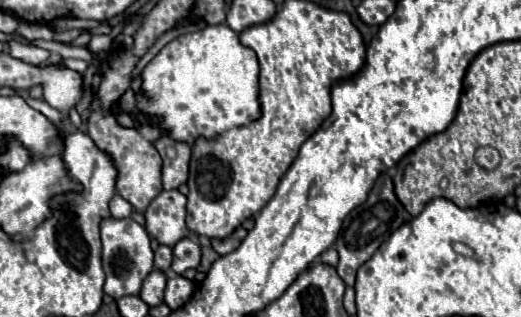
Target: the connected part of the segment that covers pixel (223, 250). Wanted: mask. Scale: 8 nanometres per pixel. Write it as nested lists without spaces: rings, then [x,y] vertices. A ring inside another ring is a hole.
[[[239,229],[239,231],[235,231],[233,235],[229,235],[229,237],[221,239],[221,241],[219,241],[219,239],[213,239],[211,245],[213,245],[213,249],[215,249],[219,255],[227,255],[227,253],[231,253],[231,251],[235,251],[235,249],[239,247],[243,233],[245,233],[245,231]]]

